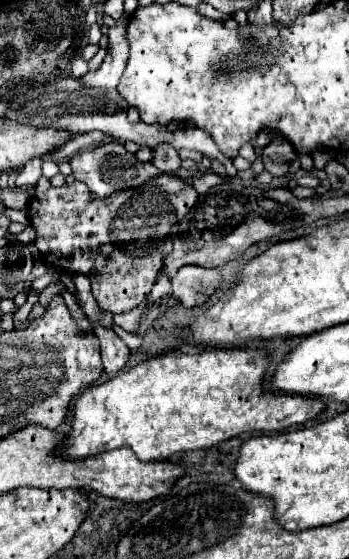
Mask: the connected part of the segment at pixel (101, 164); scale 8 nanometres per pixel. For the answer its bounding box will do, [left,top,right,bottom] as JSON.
[70,144,160,198]

